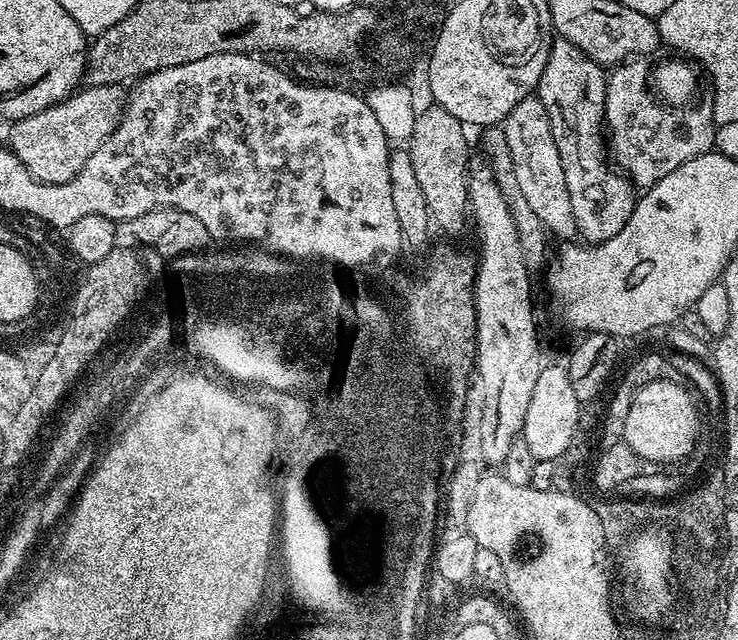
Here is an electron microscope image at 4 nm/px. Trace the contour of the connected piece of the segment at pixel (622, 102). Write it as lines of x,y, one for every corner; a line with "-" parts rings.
628,58
615,65
607,77
604,93
606,144
611,159
640,190
651,188
684,164
684,158
682,162
678,160
678,148
686,142
684,136
690,134
690,124
686,122
690,106
669,106
657,95
650,83
650,64
647,62
644,58

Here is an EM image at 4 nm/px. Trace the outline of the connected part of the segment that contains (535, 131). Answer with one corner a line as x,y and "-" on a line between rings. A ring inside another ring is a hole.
529,94
517,102
514,110
505,117
502,131
506,134
507,145
510,146
511,160
514,162
518,186
526,197
526,202
534,210
545,229
551,235
560,237
561,241
570,242
577,237
577,224
574,218
573,206
570,203
569,187
566,186
565,167
562,166
562,158
558,153
557,143
554,142
553,131
550,128
549,114
544,104
537,95

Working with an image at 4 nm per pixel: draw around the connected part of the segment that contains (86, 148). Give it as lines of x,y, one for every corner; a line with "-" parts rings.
119,84
84,86
38,114
24,116
8,132
10,151
38,182
65,184
86,166
86,162
114,134
126,115
126,92

